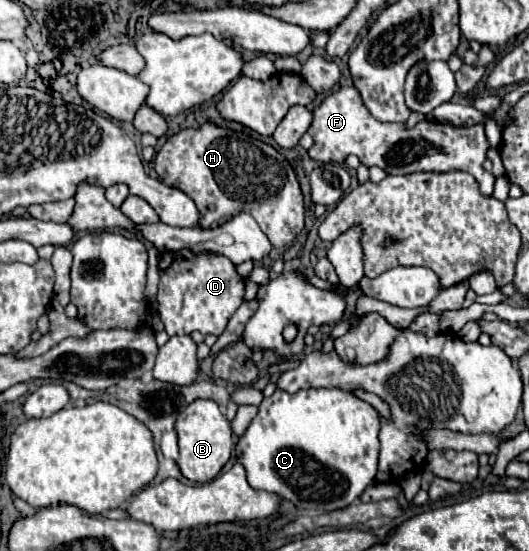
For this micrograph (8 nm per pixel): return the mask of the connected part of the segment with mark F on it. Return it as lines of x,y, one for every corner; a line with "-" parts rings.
341,87
339,91
333,91
317,109
313,109
313,125
307,133
315,139
315,145
309,149
309,157
321,163
341,163
351,153
357,155
365,167
381,167
387,175
409,175
417,171
445,173
457,169
471,173
483,195
493,193
495,177
483,169
489,141
485,125
481,123
455,127
449,123
419,121
413,129
405,129
403,123
381,123
361,103
355,87

